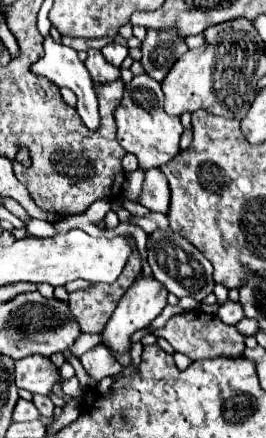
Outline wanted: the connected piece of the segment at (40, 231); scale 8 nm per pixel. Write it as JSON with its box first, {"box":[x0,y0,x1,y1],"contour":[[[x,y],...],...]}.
{"box":[26,219,56,237],"contour":[[[28,219],[26,221],[26,229],[34,237],[50,237],[50,235],[56,233],[54,225],[50,225],[48,221],[40,221],[40,219]]]}

